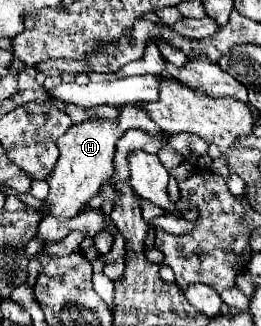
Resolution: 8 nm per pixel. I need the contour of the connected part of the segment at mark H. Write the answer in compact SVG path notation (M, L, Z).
M140 104L138 106L122 106L116 120L94 118L94 120L88 120L82 124L72 124L68 128L68 132L58 142L60 158L48 178L50 194L46 196L46 204L50 206L50 214L70 218L82 210L82 206L114 174L112 160L114 160L116 142L124 136L126 130L132 130L132 128L140 128L158 140L166 140L166 134L160 130L160 126L156 126L156 122L152 122L152 118L148 118L148 112Z

